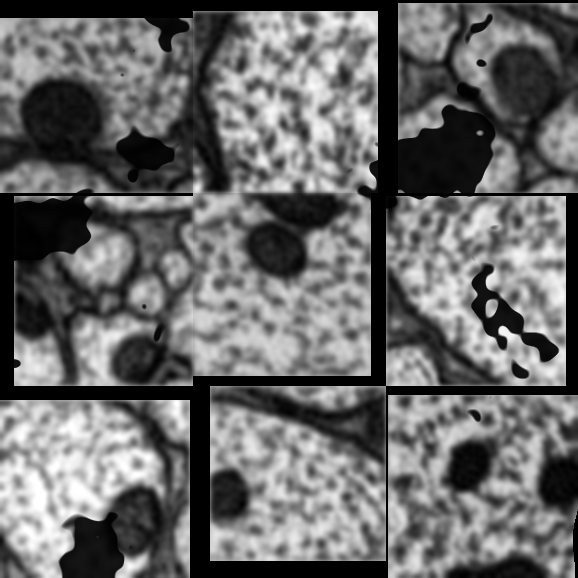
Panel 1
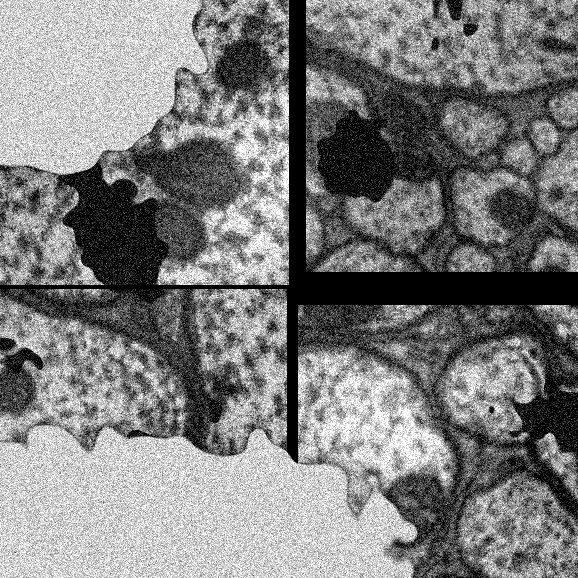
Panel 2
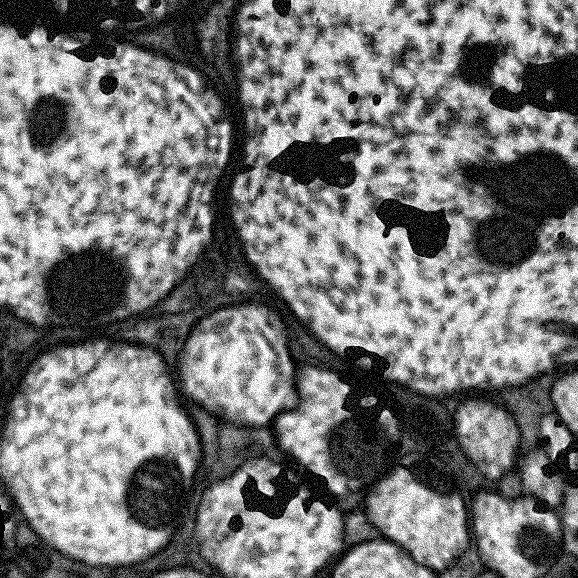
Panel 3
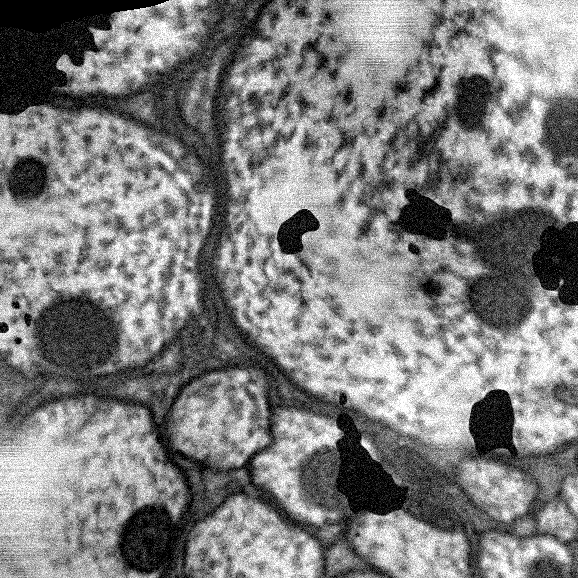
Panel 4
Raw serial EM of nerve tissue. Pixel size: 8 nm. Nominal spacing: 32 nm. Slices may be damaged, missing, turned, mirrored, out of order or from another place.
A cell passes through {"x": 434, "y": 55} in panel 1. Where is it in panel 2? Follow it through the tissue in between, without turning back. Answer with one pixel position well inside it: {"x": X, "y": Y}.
{"x": 500, "y": 390}

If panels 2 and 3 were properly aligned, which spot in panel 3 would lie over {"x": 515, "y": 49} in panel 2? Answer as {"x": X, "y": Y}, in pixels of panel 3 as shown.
{"x": 520, "y": 332}

